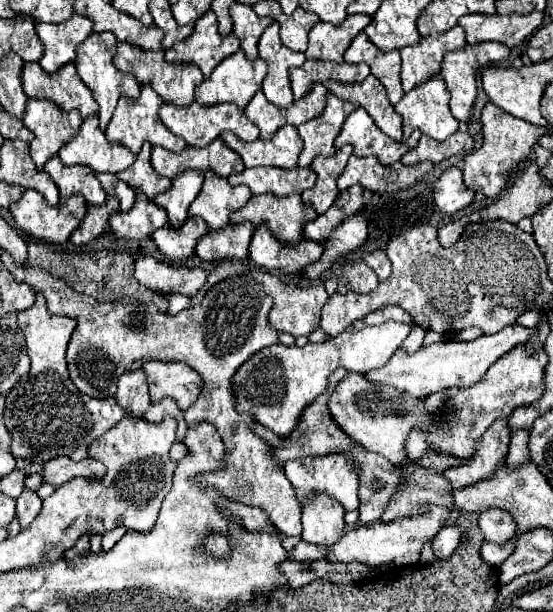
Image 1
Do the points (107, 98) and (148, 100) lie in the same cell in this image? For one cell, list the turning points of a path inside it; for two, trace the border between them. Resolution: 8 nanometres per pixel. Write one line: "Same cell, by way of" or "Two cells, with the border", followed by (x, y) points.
Two cells, with the border (105, 132), (120, 98), (127, 96), (135, 100), (140, 95), (140, 84)

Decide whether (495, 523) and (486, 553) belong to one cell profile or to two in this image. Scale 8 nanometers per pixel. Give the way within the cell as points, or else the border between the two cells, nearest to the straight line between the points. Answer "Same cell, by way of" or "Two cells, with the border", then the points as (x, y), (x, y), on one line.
Two cells, with the border (484, 542), (489, 542), (490, 544), (495, 545), (504, 545), (507, 544), (507, 541), (510, 541), (516, 534)

